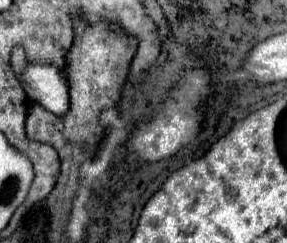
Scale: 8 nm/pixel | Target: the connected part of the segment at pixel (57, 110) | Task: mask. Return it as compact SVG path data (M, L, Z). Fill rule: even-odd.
M27 62L21 76L27 96L53 114L65 114L69 110L67 80L55 64Z

